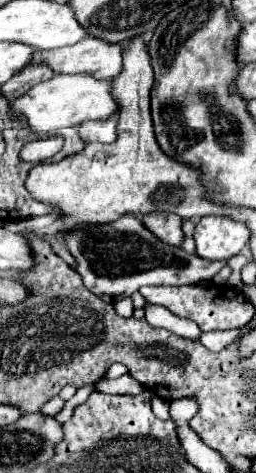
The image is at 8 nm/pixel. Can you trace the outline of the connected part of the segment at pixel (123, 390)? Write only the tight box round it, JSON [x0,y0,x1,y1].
[95,373,145,395]

